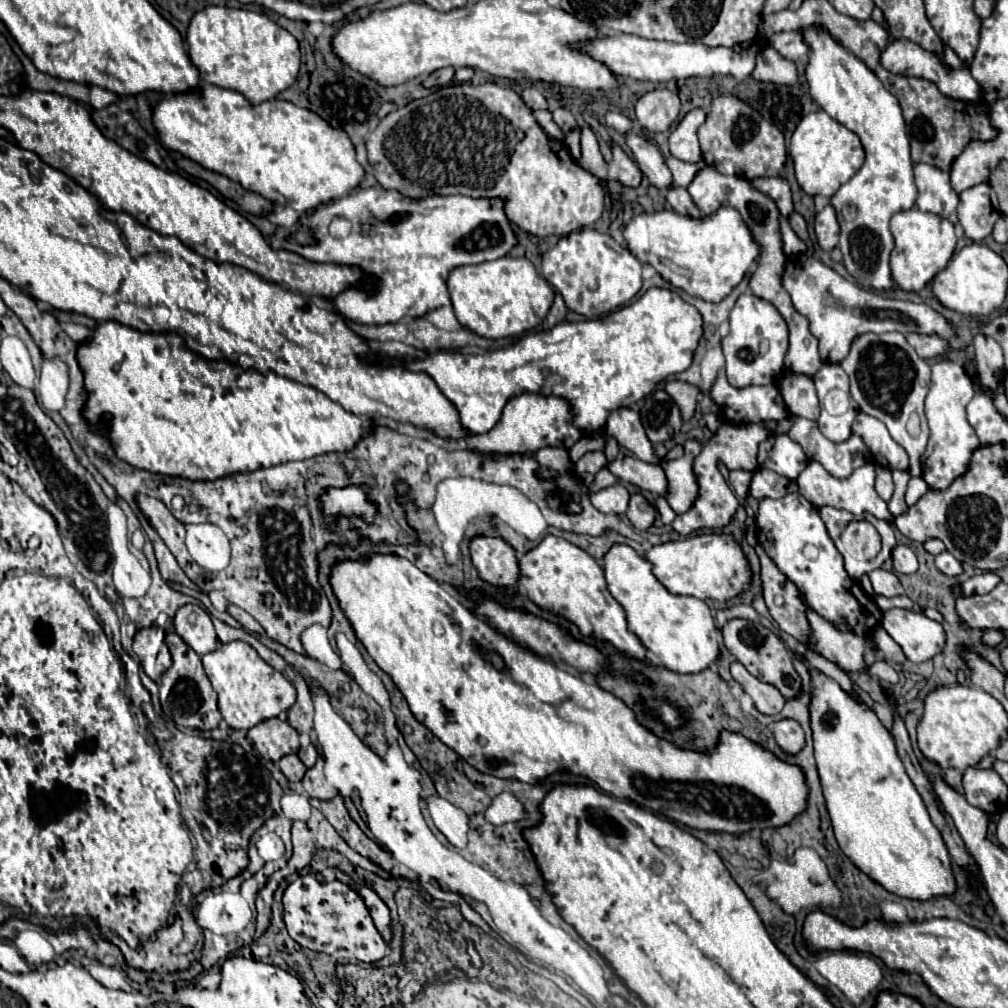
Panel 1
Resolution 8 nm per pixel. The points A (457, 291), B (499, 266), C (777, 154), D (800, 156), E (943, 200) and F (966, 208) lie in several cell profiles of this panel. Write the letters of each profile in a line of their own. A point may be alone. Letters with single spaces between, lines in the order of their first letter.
A B
C
D
E
F

